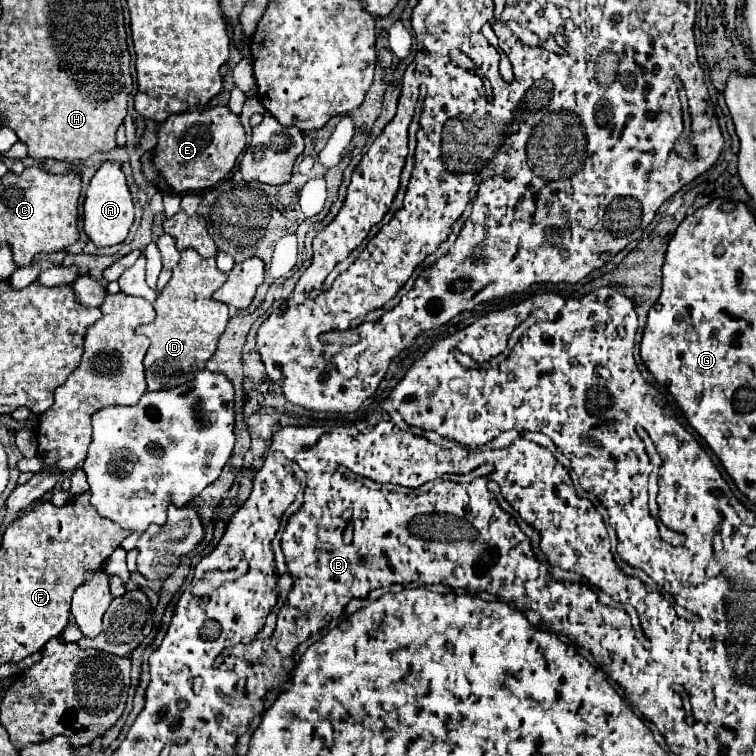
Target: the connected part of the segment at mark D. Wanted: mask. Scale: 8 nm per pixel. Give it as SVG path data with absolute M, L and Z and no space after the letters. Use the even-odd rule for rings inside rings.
M194 248L182 252L178 266L172 270L170 282L154 302L156 318L146 326L138 326L138 334L148 336L152 342L144 358L150 392L190 382L194 378L194 366L202 370L212 358L228 324L228 306L212 300L212 294L224 282L226 274L218 270L214 258L202 258Z

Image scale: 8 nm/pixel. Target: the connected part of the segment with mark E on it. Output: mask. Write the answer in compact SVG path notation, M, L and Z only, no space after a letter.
M226 106L190 110L170 116L158 130L158 146L154 166L178 194L202 192L220 182L234 166L236 158L246 148L246 132L240 118Z

